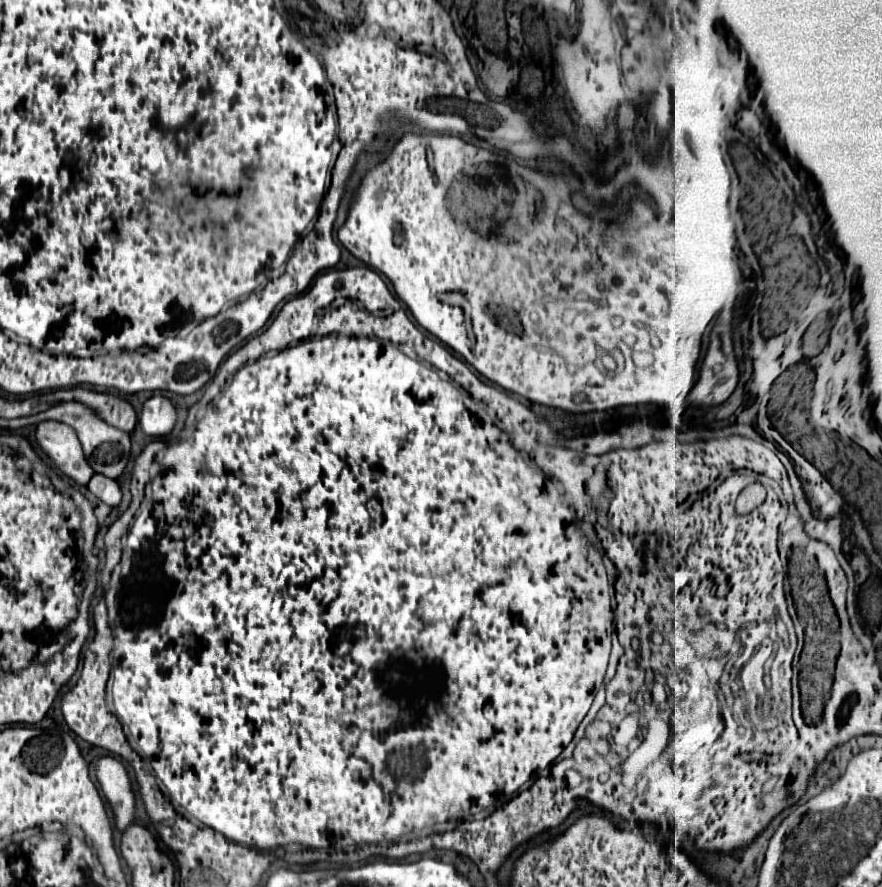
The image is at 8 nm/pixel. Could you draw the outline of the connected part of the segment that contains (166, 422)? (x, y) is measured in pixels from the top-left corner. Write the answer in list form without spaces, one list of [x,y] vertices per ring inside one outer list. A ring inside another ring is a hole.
[[[153,395],[151,399],[147,399],[143,403],[143,409],[139,415],[139,425],[145,435],[161,437],[173,429],[175,419],[177,419],[177,413],[175,413],[171,401],[163,395]]]

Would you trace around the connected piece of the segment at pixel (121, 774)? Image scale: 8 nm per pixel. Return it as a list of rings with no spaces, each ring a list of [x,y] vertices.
[[[109,755],[99,757],[95,761],[95,777],[111,805],[115,827],[123,831],[135,819],[135,795],[131,791],[131,781],[125,767]]]

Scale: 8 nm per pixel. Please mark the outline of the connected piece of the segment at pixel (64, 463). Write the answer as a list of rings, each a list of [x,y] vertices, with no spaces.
[[[49,421],[37,425],[35,431],[37,447],[51,459],[53,467],[69,477],[79,487],[85,487],[93,477],[93,469],[85,463],[81,455],[81,445],[77,443],[77,435],[73,429],[65,427],[63,423]]]

